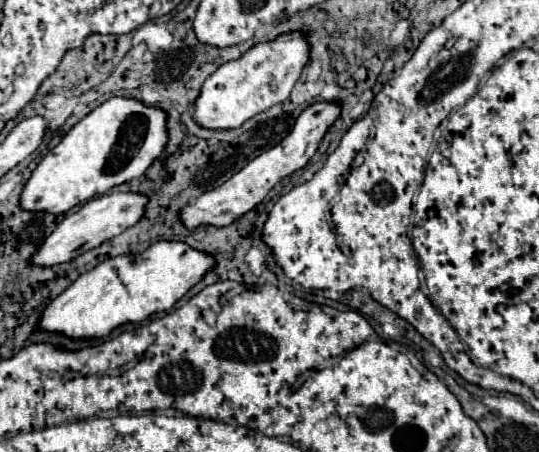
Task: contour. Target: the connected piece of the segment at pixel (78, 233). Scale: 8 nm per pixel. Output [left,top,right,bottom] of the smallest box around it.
[32,191,148,267]

